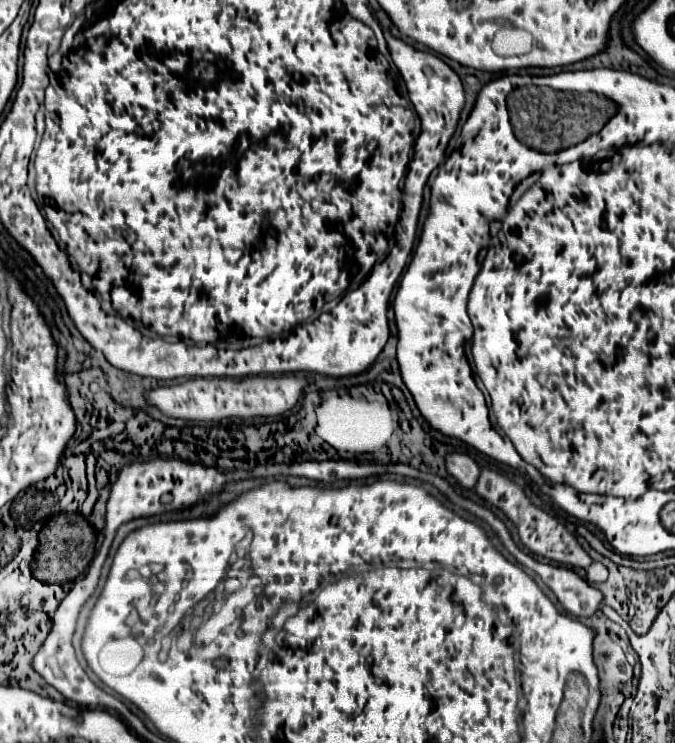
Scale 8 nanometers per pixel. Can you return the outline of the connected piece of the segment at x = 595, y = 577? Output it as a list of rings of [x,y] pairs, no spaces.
[[[592,562],[586,572],[588,572],[588,582],[590,584],[600,584],[600,582],[606,582],[606,578],[608,578],[608,570],[600,562]]]

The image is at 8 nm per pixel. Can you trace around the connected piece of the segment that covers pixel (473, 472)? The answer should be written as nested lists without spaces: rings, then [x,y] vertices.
[[[450,454],[446,458],[446,468],[464,490],[474,490],[478,476],[480,476],[480,468],[476,466],[476,462],[470,456]]]

